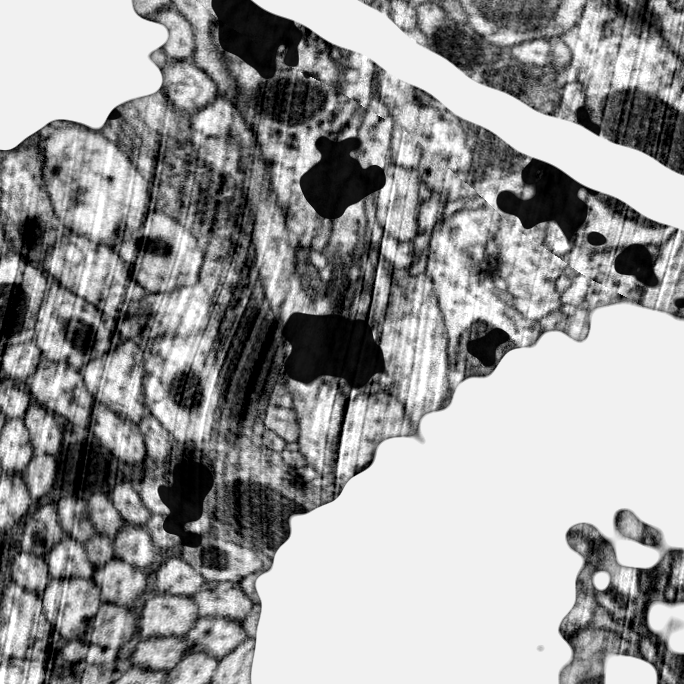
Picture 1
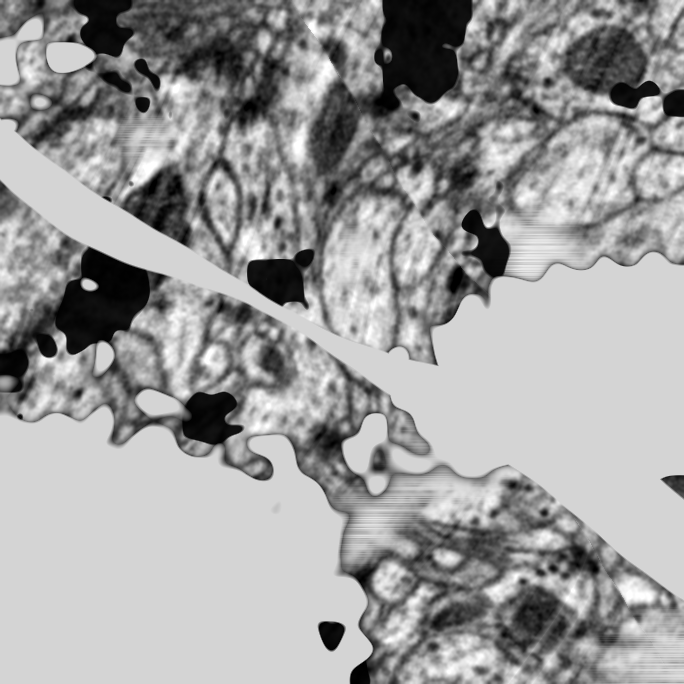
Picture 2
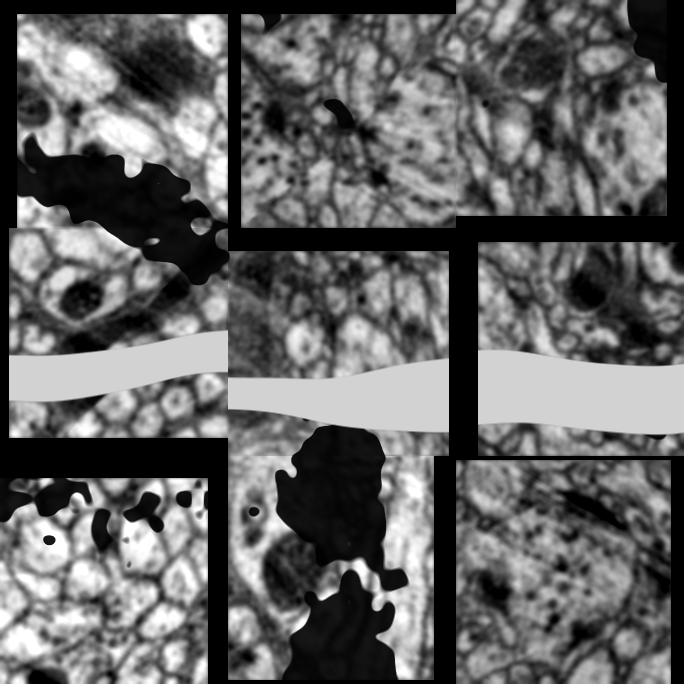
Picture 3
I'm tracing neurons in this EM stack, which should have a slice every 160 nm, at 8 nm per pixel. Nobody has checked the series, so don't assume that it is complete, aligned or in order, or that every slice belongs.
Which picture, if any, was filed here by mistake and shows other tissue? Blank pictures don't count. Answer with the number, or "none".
2

